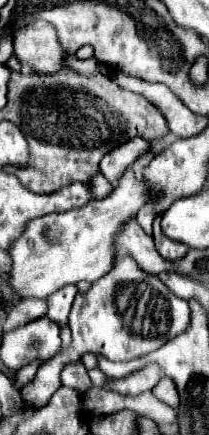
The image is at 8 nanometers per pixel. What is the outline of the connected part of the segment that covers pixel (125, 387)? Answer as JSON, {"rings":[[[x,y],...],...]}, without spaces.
{"rings":[[[149,363],[147,367],[143,367],[141,371],[135,371],[131,373],[129,377],[125,379],[117,379],[109,385],[105,385],[105,375],[99,371],[99,387],[105,387],[105,389],[113,389],[113,391],[119,391],[121,395],[139,395],[139,393],[145,393],[145,391],[151,391],[153,385],[163,377],[163,371],[159,369],[157,363]]]}

